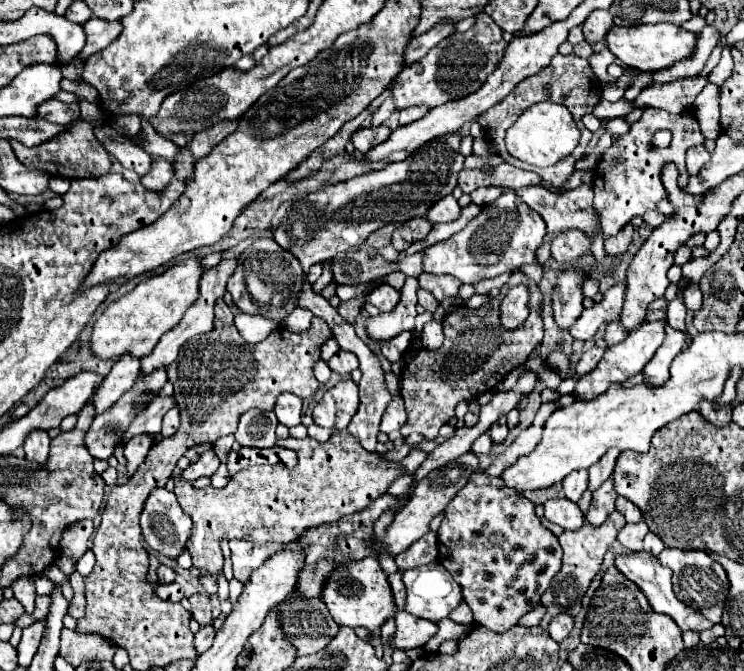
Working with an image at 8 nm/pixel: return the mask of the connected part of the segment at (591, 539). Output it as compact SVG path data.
M614 511L614 513L604 521L604 525L600 525L598 529L592 527L592 525L588 525L588 523L584 523L584 527L578 529L578 531L562 531L562 533L558 535L558 543L560 543L560 547L562 547L562 551L564 551L564 555L562 555L562 569L560 569L560 573L552 579L548 591L546 591L546 593L542 595L542 599L540 599L542 607L546 607L546 615L544 615L542 621L540 621L540 625L542 625L544 629L548 627L550 619L552 619L554 615L558 615L558 613L573 613L573 617L575 617L580 612L580 599L584 597L584 593L586 593L590 581L594 579L594 575L600 571L604 553L606 553L608 547L614 543L618 531L620 531L624 525L626 525L624 515L618 513L618 511Z

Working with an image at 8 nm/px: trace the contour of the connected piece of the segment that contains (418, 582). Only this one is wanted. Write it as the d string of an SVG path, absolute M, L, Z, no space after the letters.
M438 561L404 571L402 581L408 593L406 611L420 619L440 621L462 601L460 585Z

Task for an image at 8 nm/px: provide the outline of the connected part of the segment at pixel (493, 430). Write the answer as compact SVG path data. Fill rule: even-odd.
M500 417L492 427L490 427L490 437L494 443L504 443L506 437L508 437L508 427L506 427L506 419Z

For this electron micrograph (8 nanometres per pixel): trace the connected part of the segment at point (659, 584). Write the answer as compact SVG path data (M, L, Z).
M636 551L636 553L628 553L628 555L618 555L614 559L614 565L620 573L626 575L626 579L630 579L632 583L636 583L640 587L640 591L646 595L648 603L652 605L652 611L656 613L664 613L668 617L674 619L674 623L682 629L682 631L704 631L704 629L710 629L714 627L712 621L708 621L704 615L700 615L698 611L694 611L692 607L686 607L682 601L678 601L678 597L674 595L672 591L672 583L670 583L670 577L672 577L672 569L660 565L658 557L654 555L648 555L648 551Z

